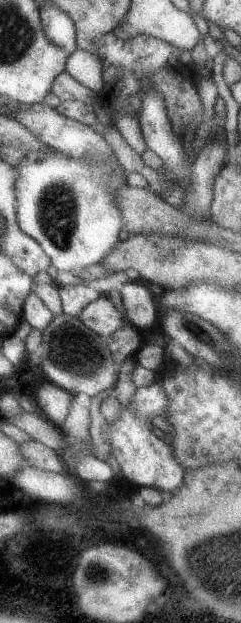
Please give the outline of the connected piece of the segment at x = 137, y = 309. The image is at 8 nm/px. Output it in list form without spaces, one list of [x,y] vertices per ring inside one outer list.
[[[133,276],[120,292],[128,323],[135,327],[142,337],[151,332],[159,316],[159,309],[151,291]]]

